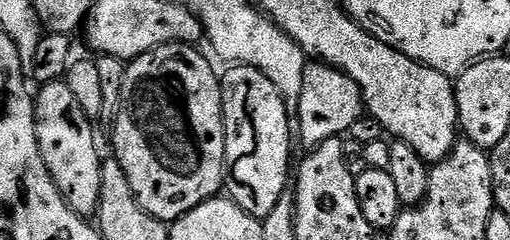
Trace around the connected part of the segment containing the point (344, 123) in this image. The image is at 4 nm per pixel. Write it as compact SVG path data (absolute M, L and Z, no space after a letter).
M307 64L296 110L296 133L302 136L306 147L318 145L330 137L349 134L352 125L363 116L362 88L352 78L331 65Z

